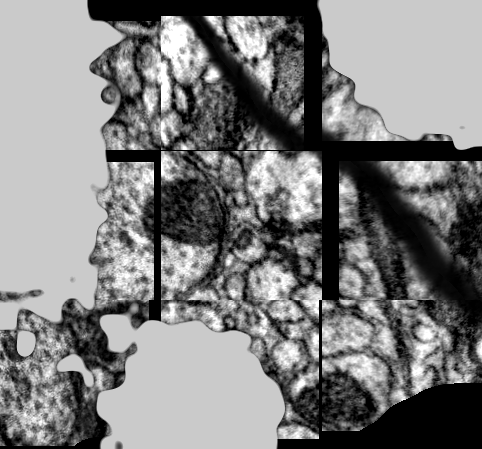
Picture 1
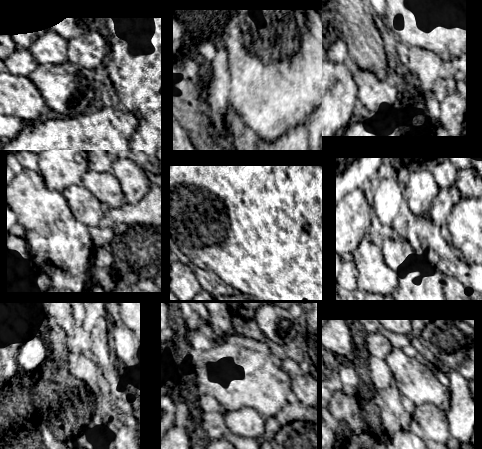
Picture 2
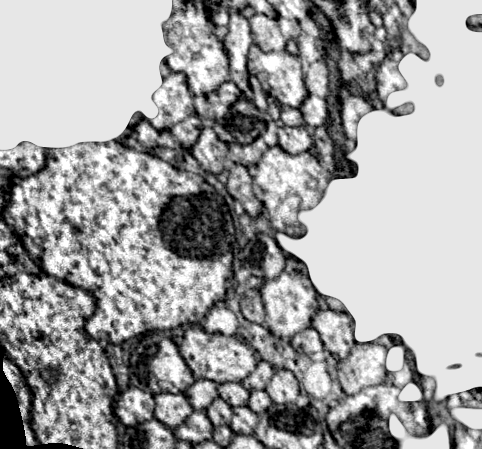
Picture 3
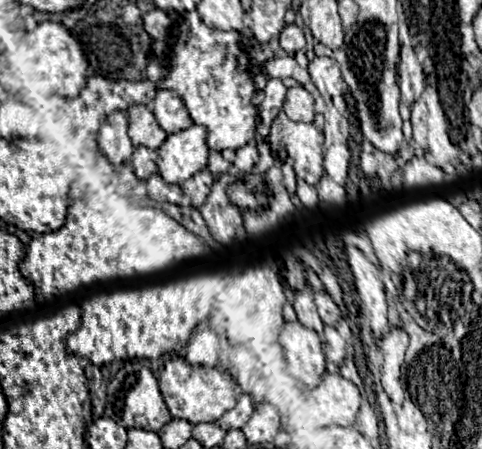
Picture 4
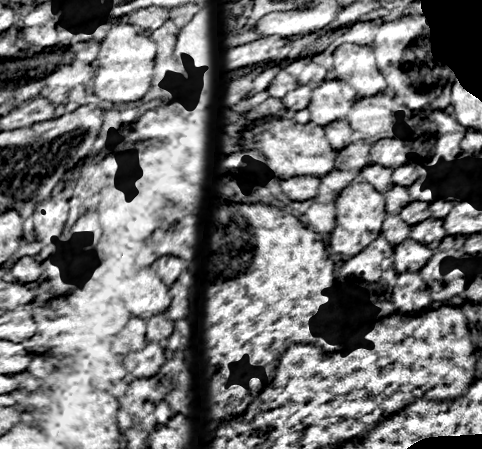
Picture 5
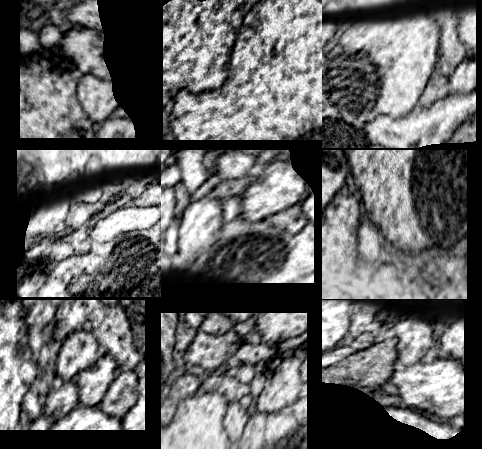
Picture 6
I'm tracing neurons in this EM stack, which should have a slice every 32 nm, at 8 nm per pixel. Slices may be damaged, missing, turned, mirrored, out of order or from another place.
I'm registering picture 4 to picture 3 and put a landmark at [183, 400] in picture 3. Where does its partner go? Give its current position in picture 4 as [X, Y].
[155, 440]

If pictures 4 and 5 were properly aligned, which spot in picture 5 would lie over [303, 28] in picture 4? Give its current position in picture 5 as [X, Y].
[13, 261]

